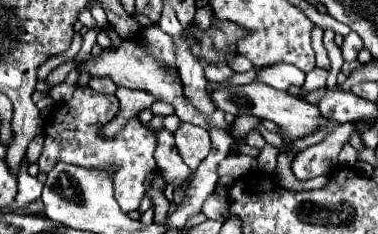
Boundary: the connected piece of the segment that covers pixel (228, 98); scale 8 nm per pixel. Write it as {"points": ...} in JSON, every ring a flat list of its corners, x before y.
{"points":[[252,82,252,84,244,84,244,86,232,86,232,84,222,84,220,88,212,90,212,100,216,104,216,108,220,108,222,112,230,112,234,116,244,116,244,114,250,114,250,116,258,116,258,118,266,118,266,120,274,120,282,130,284,130,284,140,286,142,292,142,296,138,302,138,302,136,308,136,308,134,314,134,316,130,324,128,326,126,326,118,320,116,318,108,300,100,300,98,294,98,290,96,288,92,282,92,282,90,276,90,268,84,262,84,262,82]]}

